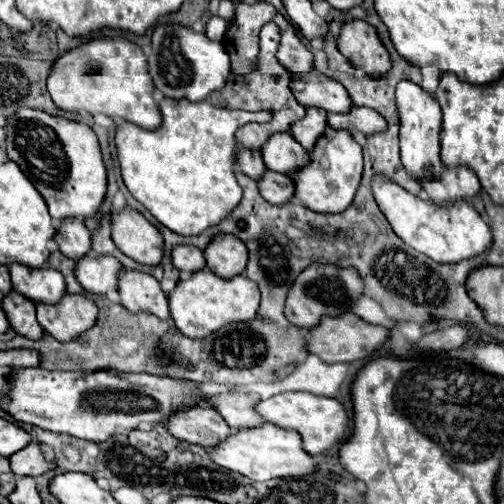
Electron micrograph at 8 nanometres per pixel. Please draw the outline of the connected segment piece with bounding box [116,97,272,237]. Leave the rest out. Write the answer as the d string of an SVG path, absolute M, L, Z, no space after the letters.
M162 99L160 101L162 111L162 127L156 131L140 129L132 123L118 125L116 131L116 147L118 147L118 159L124 183L134 199L138 199L164 227L170 231L190 237L200 235L208 227L218 225L222 219L228 217L236 209L236 203L240 203L242 187L236 181L234 165L236 165L236 131L250 123L250 121L270 121L272 111L260 111L260 113L248 113L248 111L232 111L214 107L210 101L200 103L188 103L188 99Z

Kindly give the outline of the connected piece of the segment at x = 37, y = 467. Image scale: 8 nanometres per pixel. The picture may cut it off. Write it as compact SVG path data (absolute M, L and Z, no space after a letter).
M30 443L26 445L24 449L20 449L18 453L10 455L10 467L14 471L14 475L18 477L24 477L24 475L30 475L30 477L38 477L42 473L46 473L48 469L54 469L54 463L46 461L42 457L42 451L38 447L38 443Z

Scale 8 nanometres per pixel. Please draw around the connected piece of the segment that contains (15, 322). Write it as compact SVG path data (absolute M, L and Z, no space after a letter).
M12 291L12 295L4 297L2 309L6 311L10 327L16 333L20 333L22 337L28 337L28 339L36 341L44 335L44 329L36 321L36 303L28 301L24 295Z

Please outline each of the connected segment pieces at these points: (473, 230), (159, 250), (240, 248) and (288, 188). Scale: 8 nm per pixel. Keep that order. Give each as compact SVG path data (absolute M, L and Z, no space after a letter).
M376 177L372 183L376 203L380 205L382 213L386 215L388 223L392 225L394 233L412 249L428 255L436 263L452 265L464 259L472 259L478 255L486 255L492 251L492 231L482 221L482 217L476 213L474 207L470 207L466 201L448 205L448 207L436 207L420 197L414 197L412 193L404 191L400 185L390 183L384 177Z
M130 207L112 217L112 239L126 257L140 265L158 265L164 257L162 233Z
M216 235L204 251L210 271L222 279L242 275L248 265L248 247L234 235Z
M266 171L264 177L258 181L260 185L260 193L268 203L288 203L290 199L294 199L294 183L288 175L278 175L276 171Z

